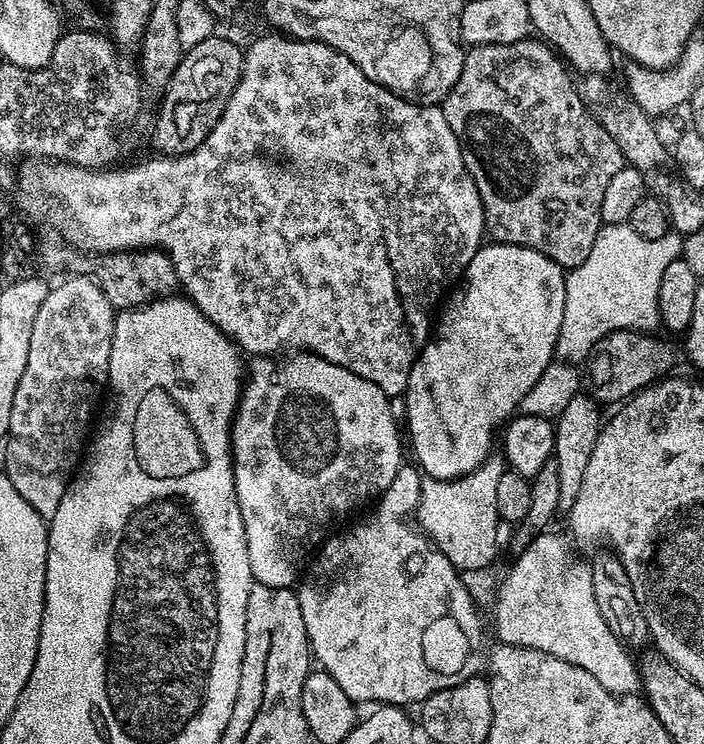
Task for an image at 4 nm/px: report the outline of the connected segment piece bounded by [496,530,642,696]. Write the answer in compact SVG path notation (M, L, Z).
M552 530L536 535L526 546L526 550L515 559L512 569L505 574L504 581L496 592L496 632L500 635L499 643L542 650L546 654L554 654L554 658L562 658L562 662L570 662L570 666L582 666L586 674L598 678L600 685L615 696L639 693L642 685L637 661L628 657L629 649L614 634L610 634L610 626L606 626L602 614L598 614L591 567L587 563L579 564L572 557L567 542L562 537L555 536Z

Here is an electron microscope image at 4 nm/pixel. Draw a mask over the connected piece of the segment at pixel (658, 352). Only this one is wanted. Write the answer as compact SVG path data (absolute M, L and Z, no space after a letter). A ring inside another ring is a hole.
M612 332L596 343L594 355L586 364L586 388L593 400L615 405L671 373L672 348L654 337L643 332Z

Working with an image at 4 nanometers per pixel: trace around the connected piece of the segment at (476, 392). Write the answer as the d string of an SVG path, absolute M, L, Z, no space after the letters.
M488 242L479 248L474 254L474 258L470 258L470 262L464 268L462 279L455 285L454 291L451 293L453 296L449 300L447 297L443 301L442 307L438 312L438 319L434 324L434 331L431 333L424 349L420 351L420 357L414 362L414 366L410 370L408 385L404 387L402 393L404 416L408 419L408 432L406 428L406 436L407 439L408 436L412 439L410 452L411 455L412 452L416 455L417 462L415 461L415 463L425 477L434 480L456 480L459 476L469 476L475 468L479 468L488 459L493 451L492 435L495 432L497 435L501 425L519 409L522 398L526 398L526 394L538 382L538 378L542 378L542 370L546 370L546 366L553 363L556 356L556 343L558 342L560 327L562 326L562 310L566 306L565 275L565 269L559 268L554 261L546 258L538 250L514 246L513 244Z

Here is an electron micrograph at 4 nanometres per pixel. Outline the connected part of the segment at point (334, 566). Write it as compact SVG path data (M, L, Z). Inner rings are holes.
M402 466L398 470L398 474L394 474L394 482L390 482L390 486L375 501L374 507L376 509L373 510L372 516L366 517L361 524L356 524L353 528L346 529L345 532L338 533L339 531L337 531L335 534L329 535L323 541L322 547L315 553L315 556L317 555L316 561L314 561L314 556L295 589L298 606L302 606L302 622L306 622L308 647L315 663L317 660L320 663L317 665L323 671L328 672L330 678L334 678L334 682L338 682L338 686L342 686L342 690L346 690L346 694L351 700L360 706L363 706L367 700L376 700L372 702L380 706L386 704L409 706L408 704L414 703L415 700L415 704L423 702L429 693L436 692L442 687L440 660L480 660L484 656L484 628L480 625L480 616L476 613L476 604L472 601L471 594L464 589L464 584L460 581L462 579L461 573L450 562L450 558L446 558L446 554L437 550L436 545L423 532L415 527L412 527L413 529L407 528L400 521L403 516L411 517L415 513L416 505L420 503L422 476L415 467L412 467L413 469L408 467Z

